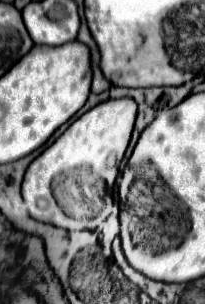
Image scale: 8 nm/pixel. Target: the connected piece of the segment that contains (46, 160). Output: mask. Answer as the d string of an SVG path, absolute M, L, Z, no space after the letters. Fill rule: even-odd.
M133 98L105 100L79 116L45 152L41 152L29 164L29 174L25 174L27 182L23 182L21 192L27 208L37 220L61 226L65 230L95 230L105 218L109 218L113 208L115 178L131 140L135 116L137 102ZM93 164L99 164L99 170ZM41 200L47 200L49 206L41 208Z

